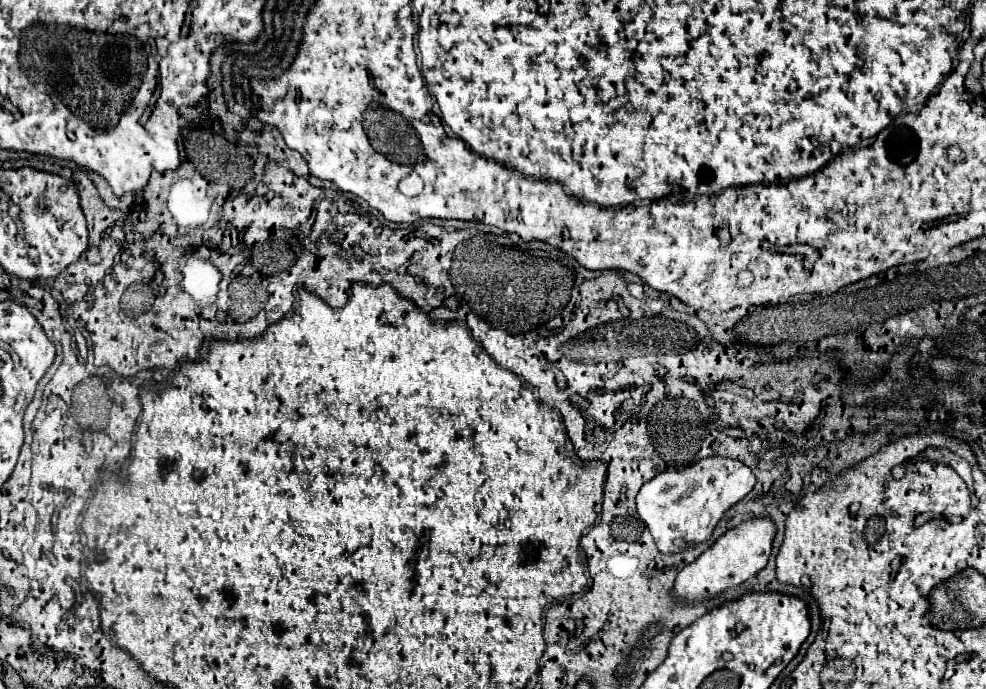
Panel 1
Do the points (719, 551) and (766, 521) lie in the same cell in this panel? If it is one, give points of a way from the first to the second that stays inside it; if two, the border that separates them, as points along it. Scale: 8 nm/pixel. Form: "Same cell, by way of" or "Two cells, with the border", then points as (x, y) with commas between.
Same cell, by way of (742, 542)

